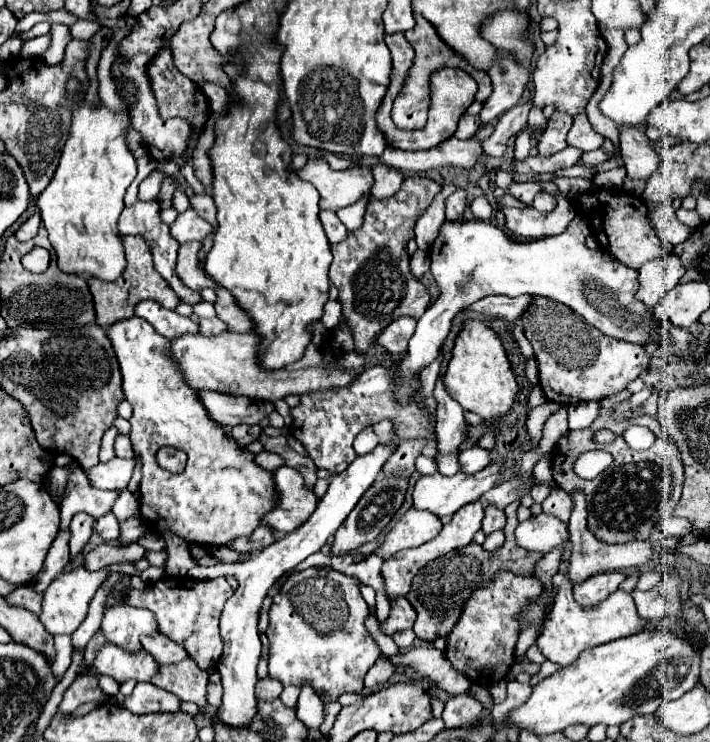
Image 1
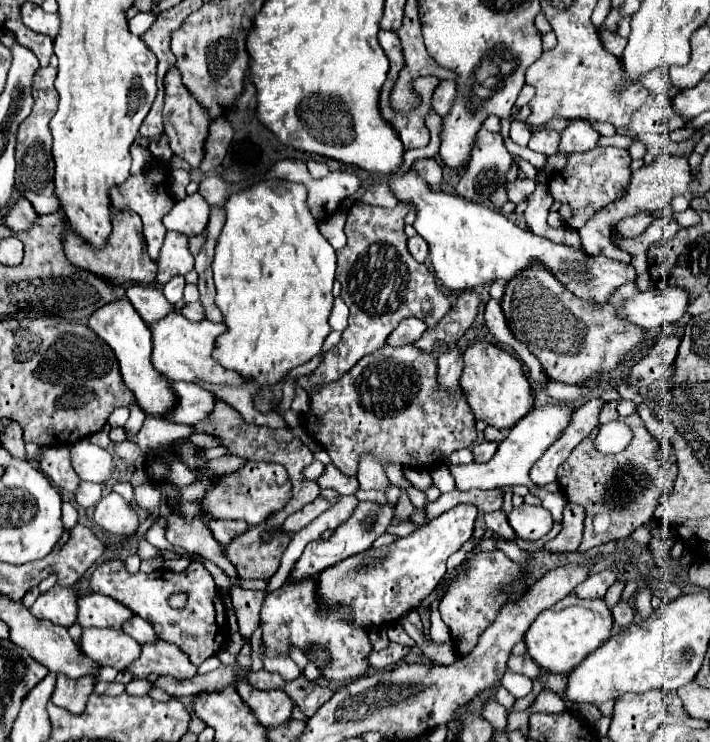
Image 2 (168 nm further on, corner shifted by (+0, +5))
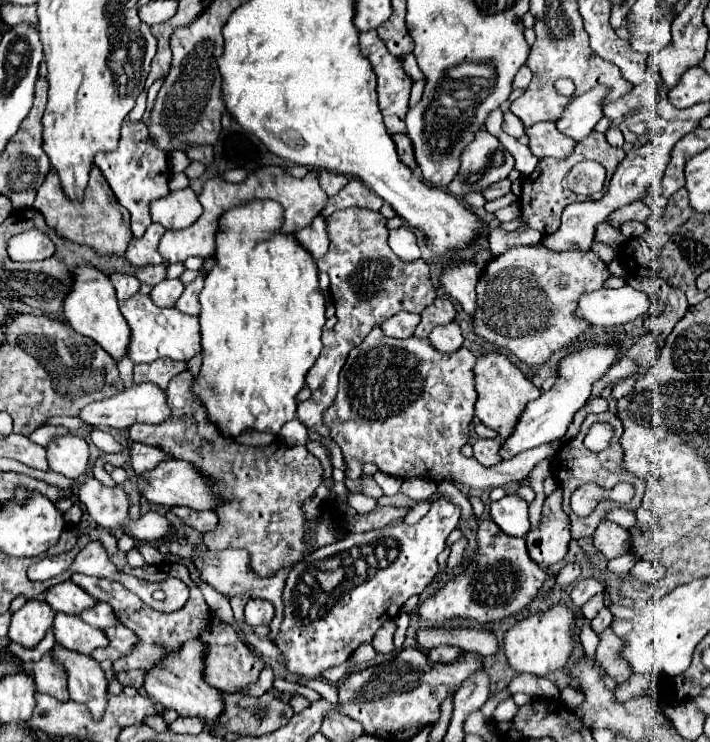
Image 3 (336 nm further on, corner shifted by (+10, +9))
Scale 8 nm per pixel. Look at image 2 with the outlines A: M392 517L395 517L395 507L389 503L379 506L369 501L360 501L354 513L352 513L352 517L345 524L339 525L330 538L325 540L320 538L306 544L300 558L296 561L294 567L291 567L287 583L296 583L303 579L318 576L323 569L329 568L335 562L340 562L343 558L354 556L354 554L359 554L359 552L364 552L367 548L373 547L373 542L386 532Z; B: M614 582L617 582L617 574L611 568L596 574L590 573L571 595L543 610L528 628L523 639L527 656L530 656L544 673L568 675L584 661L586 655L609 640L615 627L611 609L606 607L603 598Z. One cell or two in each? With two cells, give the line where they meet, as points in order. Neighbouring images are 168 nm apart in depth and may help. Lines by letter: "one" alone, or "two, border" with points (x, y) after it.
A: one
B: two, border (573, 593), (583, 598), (602, 599)

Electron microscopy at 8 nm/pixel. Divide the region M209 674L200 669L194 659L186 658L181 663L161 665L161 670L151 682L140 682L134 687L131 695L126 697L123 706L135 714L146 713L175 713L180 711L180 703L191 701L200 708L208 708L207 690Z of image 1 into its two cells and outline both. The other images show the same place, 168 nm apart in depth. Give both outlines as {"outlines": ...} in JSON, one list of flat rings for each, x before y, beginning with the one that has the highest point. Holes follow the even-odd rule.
{"outlines":[[[186,658,181,663,161,665,161,670,153,678,156,687,173,693,180,702,191,701,200,708,208,708,207,690,209,674,200,669,194,659]],[[152,681,137,683,133,690,131,695,126,697,123,706,135,714,180,711,180,699,173,693,156,687]]]}

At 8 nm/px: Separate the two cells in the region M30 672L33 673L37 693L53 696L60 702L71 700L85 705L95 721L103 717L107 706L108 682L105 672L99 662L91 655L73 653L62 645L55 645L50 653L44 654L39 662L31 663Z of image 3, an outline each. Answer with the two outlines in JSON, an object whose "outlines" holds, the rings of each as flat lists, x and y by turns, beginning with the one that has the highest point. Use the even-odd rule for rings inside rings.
{"outlines":[[[55,645,50,653,55,664,66,672,72,701,88,707,93,719,99,721,107,706,108,687,99,662,91,655,73,653,73,650,67,650,62,645]],[[51,653,44,654,39,662,31,663,29,666,37,693,53,696,60,702,71,700,66,672,59,664,55,664]]]}

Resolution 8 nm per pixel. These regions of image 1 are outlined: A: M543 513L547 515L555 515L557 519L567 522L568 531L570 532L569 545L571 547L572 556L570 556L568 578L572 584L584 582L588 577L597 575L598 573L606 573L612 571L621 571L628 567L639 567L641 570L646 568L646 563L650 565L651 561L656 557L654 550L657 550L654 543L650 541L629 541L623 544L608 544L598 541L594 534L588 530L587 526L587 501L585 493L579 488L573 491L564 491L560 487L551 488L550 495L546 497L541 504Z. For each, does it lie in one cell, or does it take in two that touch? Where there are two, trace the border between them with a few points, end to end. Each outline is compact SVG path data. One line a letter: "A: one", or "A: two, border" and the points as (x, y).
A: two, border (568, 492), (567, 494), (572, 504), (568, 522)

